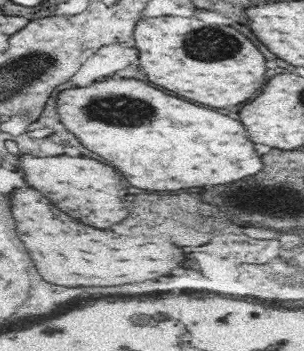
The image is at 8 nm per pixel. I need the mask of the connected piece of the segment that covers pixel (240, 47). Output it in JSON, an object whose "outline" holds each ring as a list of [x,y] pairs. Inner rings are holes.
{"outline":[[[159,16],[137,22],[134,29],[135,45],[139,49],[141,69],[151,83],[173,91],[193,103],[213,109],[223,109],[225,103],[245,103],[265,83],[265,59],[259,49],[231,27],[231,57],[221,59],[217,51],[217,27],[207,25],[199,18],[185,16]]]}

